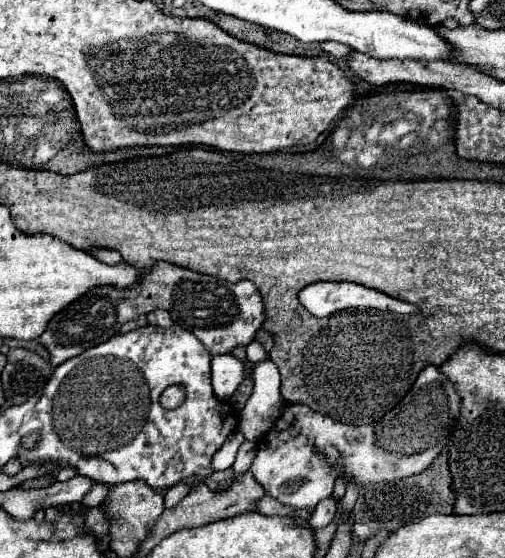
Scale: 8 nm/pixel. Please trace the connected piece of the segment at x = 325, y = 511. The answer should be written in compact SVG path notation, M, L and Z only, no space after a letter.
M329 497L319 502L319 510L315 510L309 520L313 528L325 528L327 524L331 523L335 516L335 501L334 498Z

